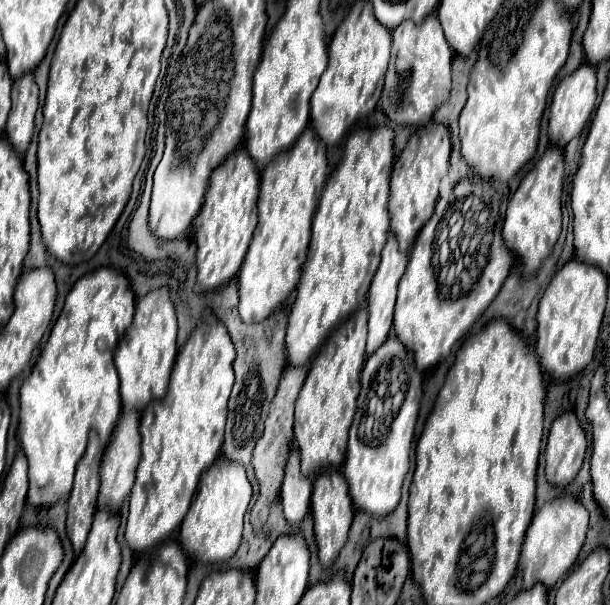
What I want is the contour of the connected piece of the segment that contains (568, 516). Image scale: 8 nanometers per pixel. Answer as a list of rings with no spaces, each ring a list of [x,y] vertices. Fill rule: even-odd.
[[[571,495],[557,497],[535,511],[533,521],[525,535],[523,549],[521,549],[521,569],[523,569],[525,589],[533,587],[535,583],[553,587],[557,583],[557,579],[563,577],[571,569],[571,565],[575,563],[575,559],[581,551],[581,545],[585,541],[587,521],[589,521],[587,509],[581,505],[579,499],[575,499]]]

